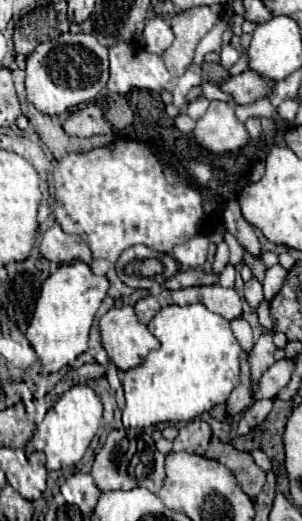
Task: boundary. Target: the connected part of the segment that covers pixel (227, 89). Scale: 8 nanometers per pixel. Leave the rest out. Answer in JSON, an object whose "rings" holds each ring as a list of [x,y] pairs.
{"rings":[[[243,71],[241,75],[229,77],[227,81],[223,81],[219,85],[219,89],[223,93],[229,93],[233,97],[235,105],[249,105],[249,103],[257,101],[259,97],[267,95],[271,87],[273,87],[273,83],[261,79],[253,71]]]}

